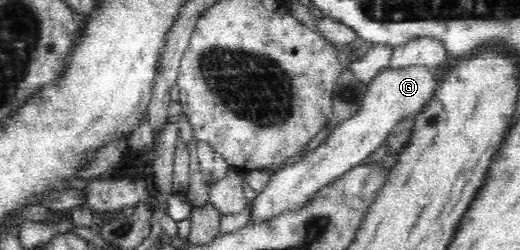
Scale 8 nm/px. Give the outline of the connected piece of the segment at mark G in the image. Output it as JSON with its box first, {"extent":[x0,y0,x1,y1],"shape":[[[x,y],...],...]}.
{"extent":[249,35,446,222],"shape":[[[420,35],[395,46],[389,65],[380,69],[369,80],[361,107],[356,111],[356,114],[337,124],[324,144],[306,153],[302,158],[286,164],[271,176],[264,190],[257,193],[256,198],[250,204],[251,213],[249,222],[267,221],[282,211],[305,205],[312,198],[312,195],[315,195],[320,189],[323,189],[332,181],[344,176],[344,173],[365,162],[372,152],[383,146],[383,143],[390,136],[392,129],[401,120],[404,120],[408,116],[416,115],[422,110],[427,100],[431,97],[433,90],[437,87],[433,71],[444,64],[446,54],[446,43],[438,37],[434,37],[434,35]]]}

